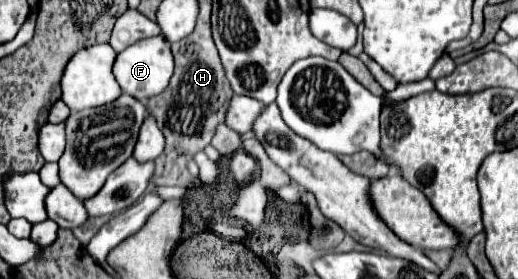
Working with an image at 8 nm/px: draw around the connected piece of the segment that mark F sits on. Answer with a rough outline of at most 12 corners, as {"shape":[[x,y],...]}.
{"shape":[[164,35],[118,53],[122,91],[146,101],[168,87],[174,57]]}

